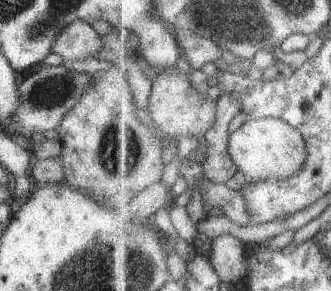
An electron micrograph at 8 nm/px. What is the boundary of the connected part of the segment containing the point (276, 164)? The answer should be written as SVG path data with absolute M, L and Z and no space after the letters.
M252 118L231 134L231 154L246 179L252 182L293 178L309 160L309 145L301 129L282 118Z

